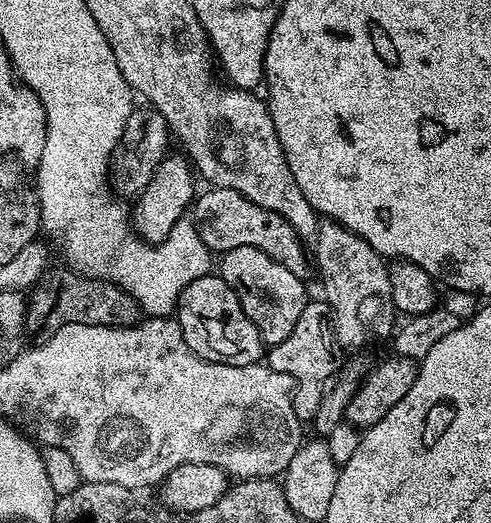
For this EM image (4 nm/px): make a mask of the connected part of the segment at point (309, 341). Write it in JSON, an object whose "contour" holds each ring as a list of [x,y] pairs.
{"contour":[[[325,300],[317,301],[307,301],[304,312],[300,312],[300,320],[296,320],[289,336],[285,340],[280,340],[280,344],[269,347],[268,350],[269,366],[276,372],[286,374],[294,383],[292,408],[296,412],[296,416],[303,420],[314,419],[320,408],[322,395],[326,393],[328,383],[335,377],[334,350],[336,351],[336,343],[330,305]]]}

